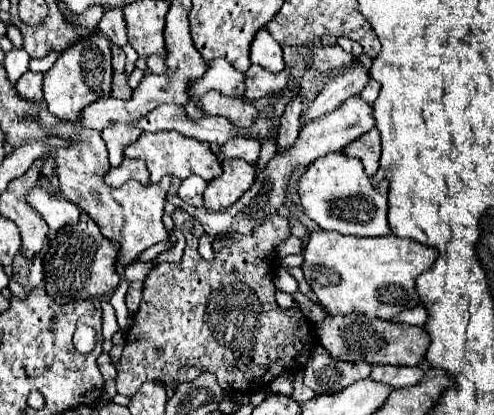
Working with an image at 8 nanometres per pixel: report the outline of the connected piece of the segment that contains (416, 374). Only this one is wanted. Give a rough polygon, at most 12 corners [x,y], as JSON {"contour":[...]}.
{"contour":[[373,365],[371,379],[393,389],[419,383],[421,367]]}

